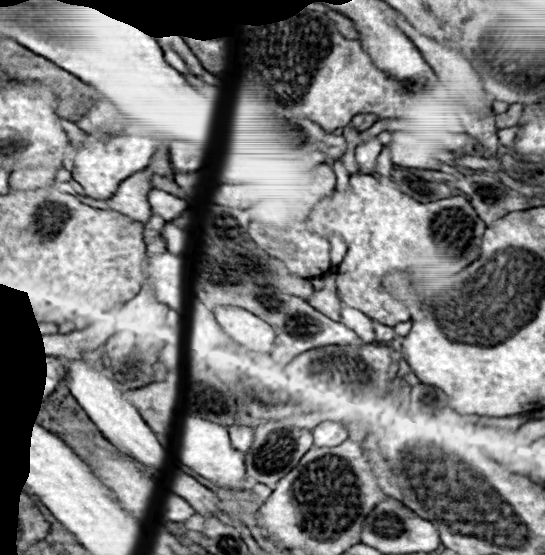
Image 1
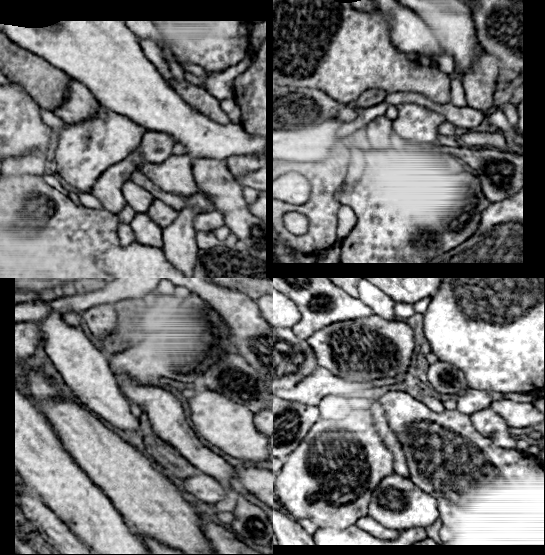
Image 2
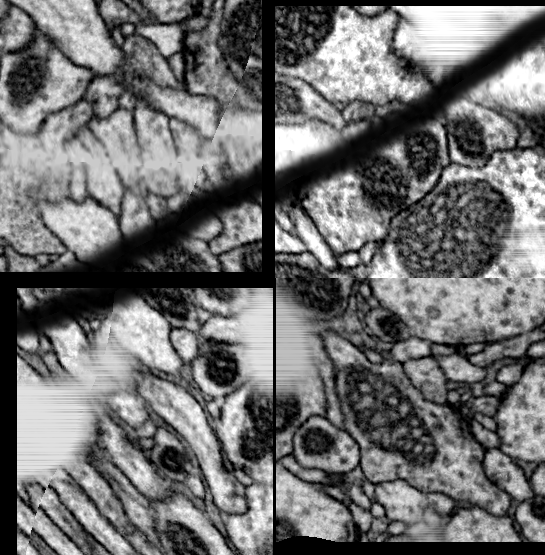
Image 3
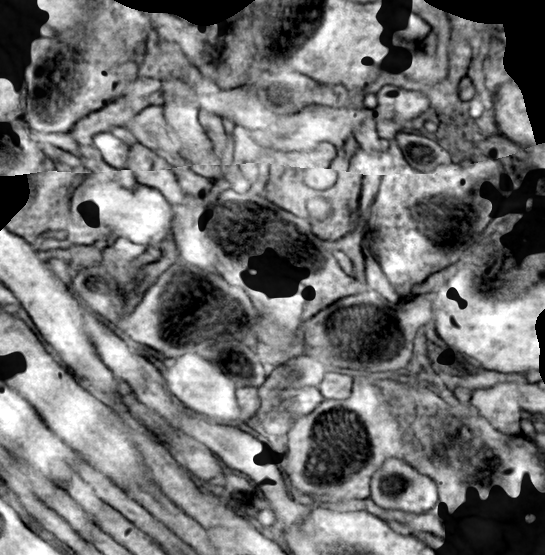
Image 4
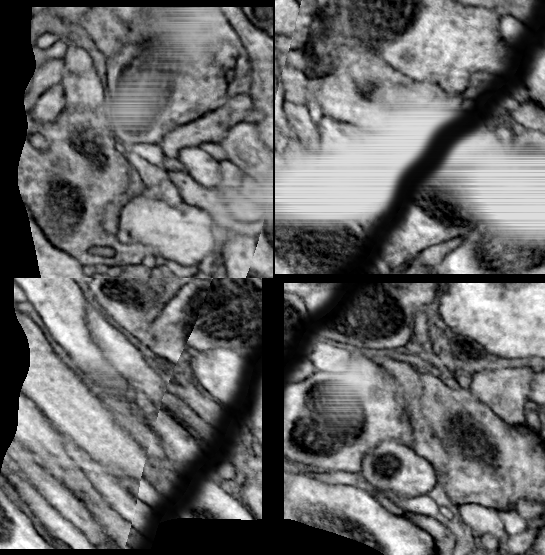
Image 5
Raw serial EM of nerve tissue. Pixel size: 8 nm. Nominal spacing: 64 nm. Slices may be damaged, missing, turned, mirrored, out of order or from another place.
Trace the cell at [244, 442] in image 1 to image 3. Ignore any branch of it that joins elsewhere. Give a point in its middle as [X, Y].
[185, 343]

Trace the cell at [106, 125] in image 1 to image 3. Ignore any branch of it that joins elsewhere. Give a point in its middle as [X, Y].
[15, 30]

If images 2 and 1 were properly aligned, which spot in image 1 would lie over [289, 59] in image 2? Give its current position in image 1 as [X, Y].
[273, 85]

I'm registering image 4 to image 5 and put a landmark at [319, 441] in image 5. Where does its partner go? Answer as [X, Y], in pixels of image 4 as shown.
[331, 471]

